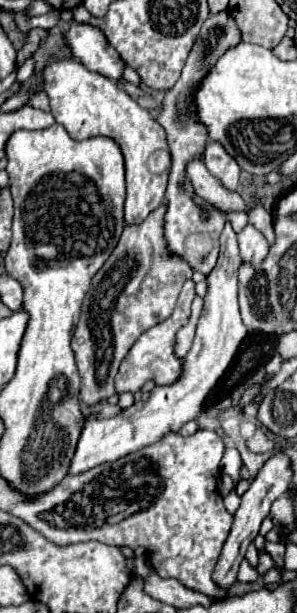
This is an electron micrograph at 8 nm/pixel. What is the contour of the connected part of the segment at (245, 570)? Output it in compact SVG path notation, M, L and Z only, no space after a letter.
M246 559L240 564L237 580L243 583L255 582L259 579L257 569L253 568Z

